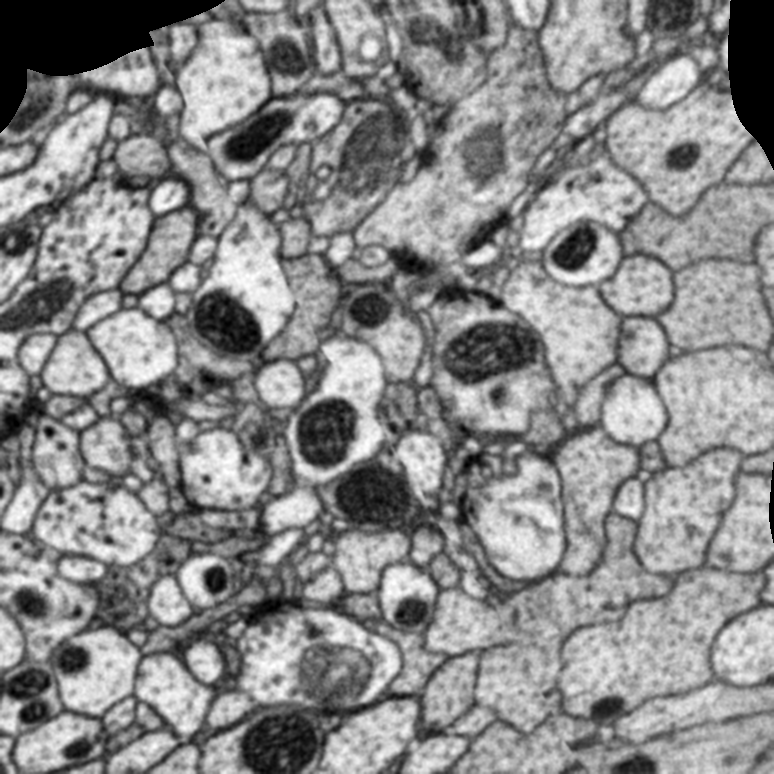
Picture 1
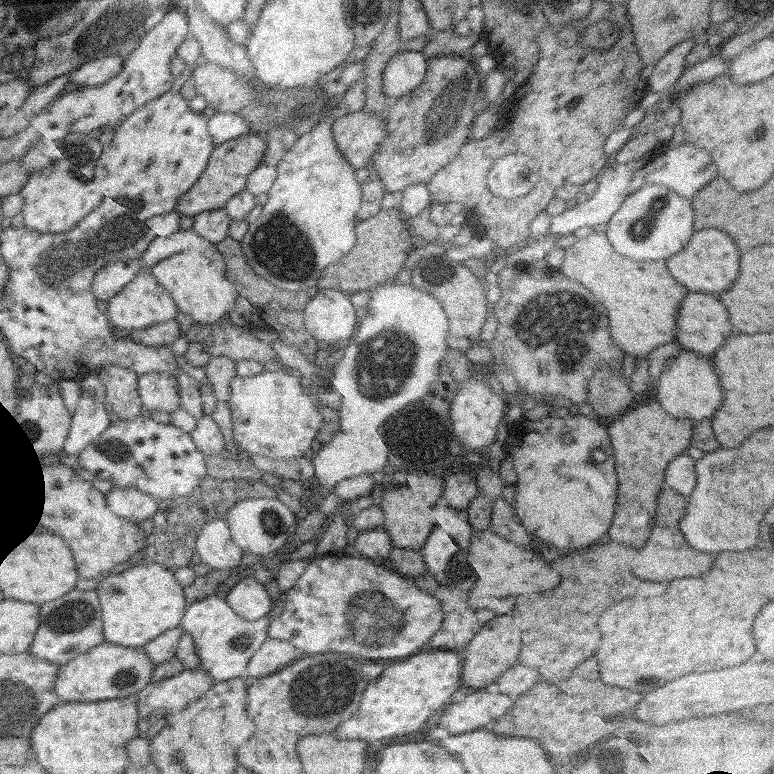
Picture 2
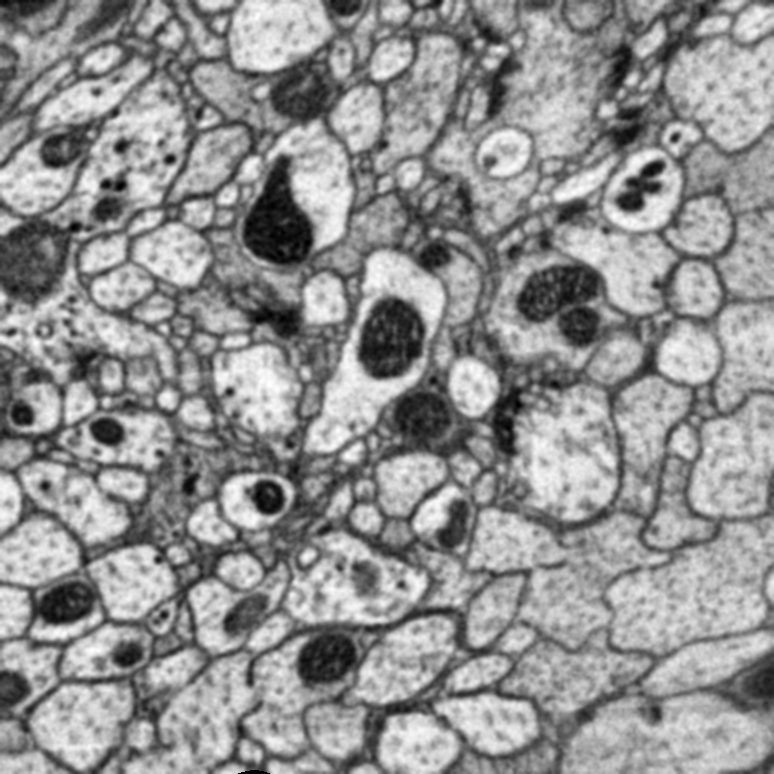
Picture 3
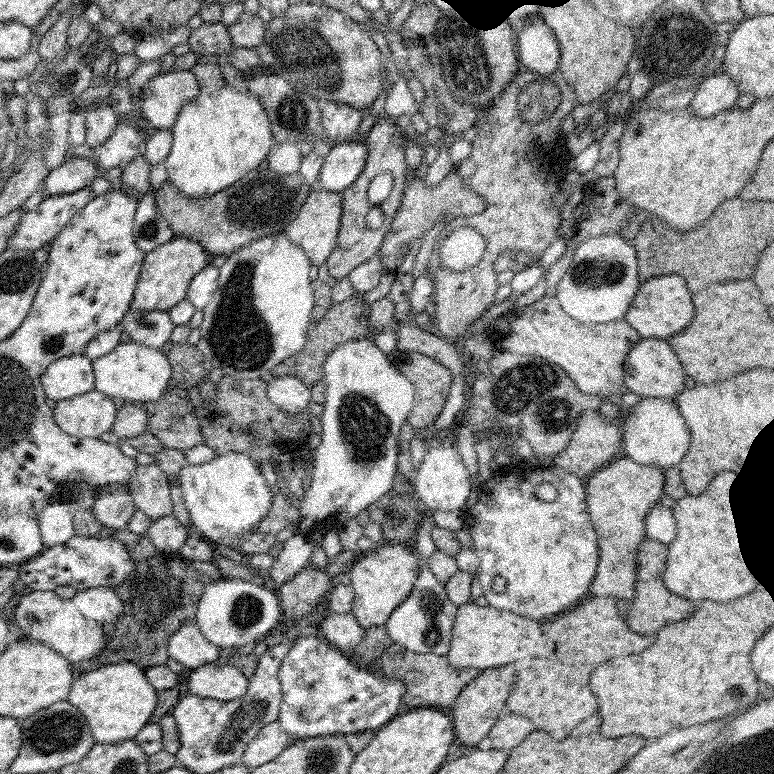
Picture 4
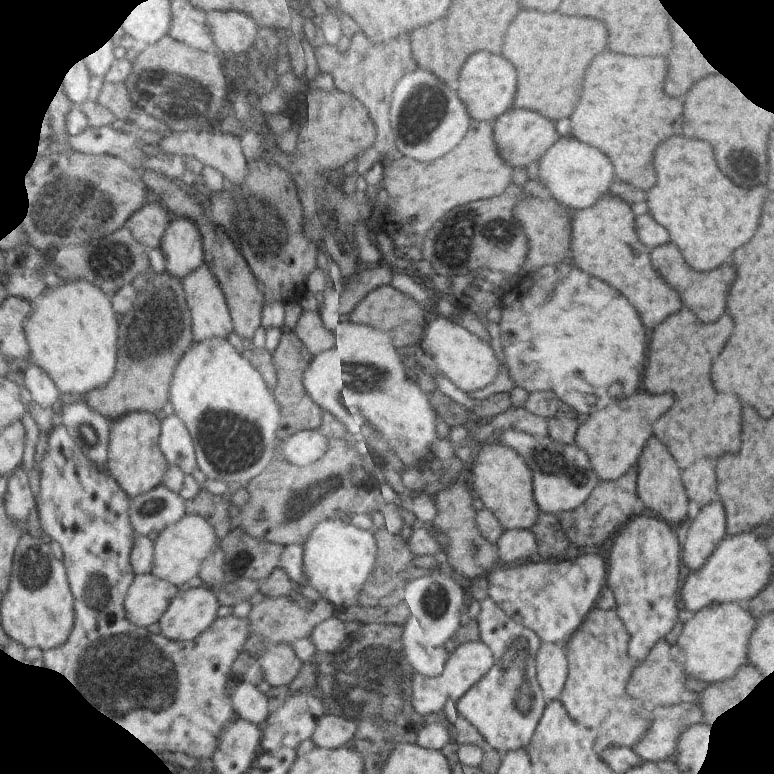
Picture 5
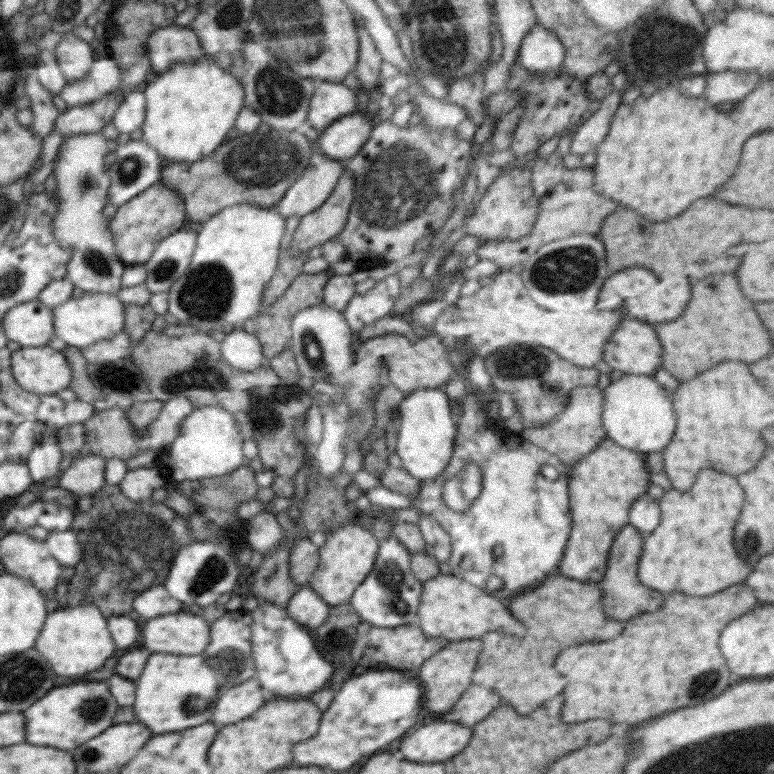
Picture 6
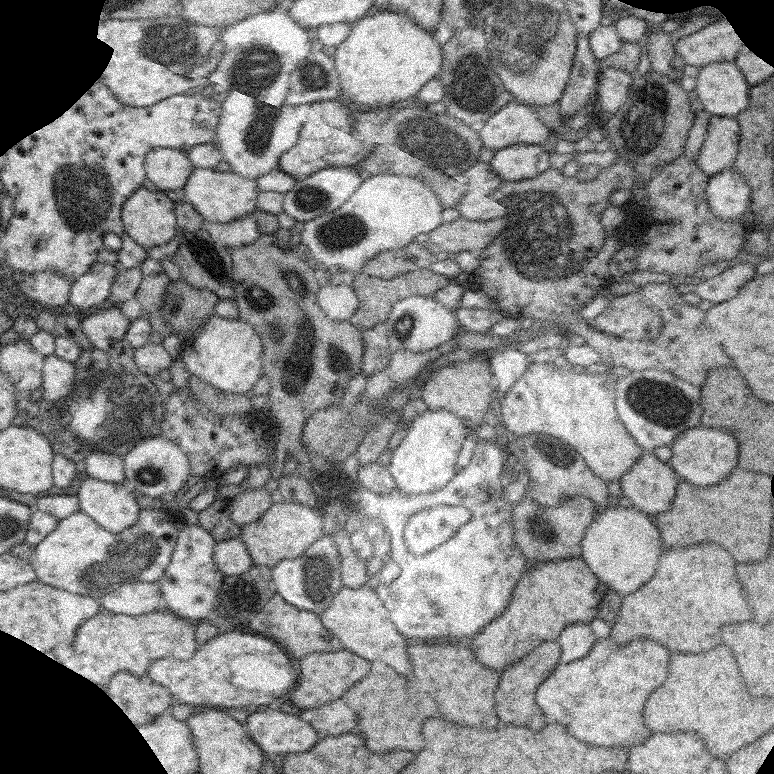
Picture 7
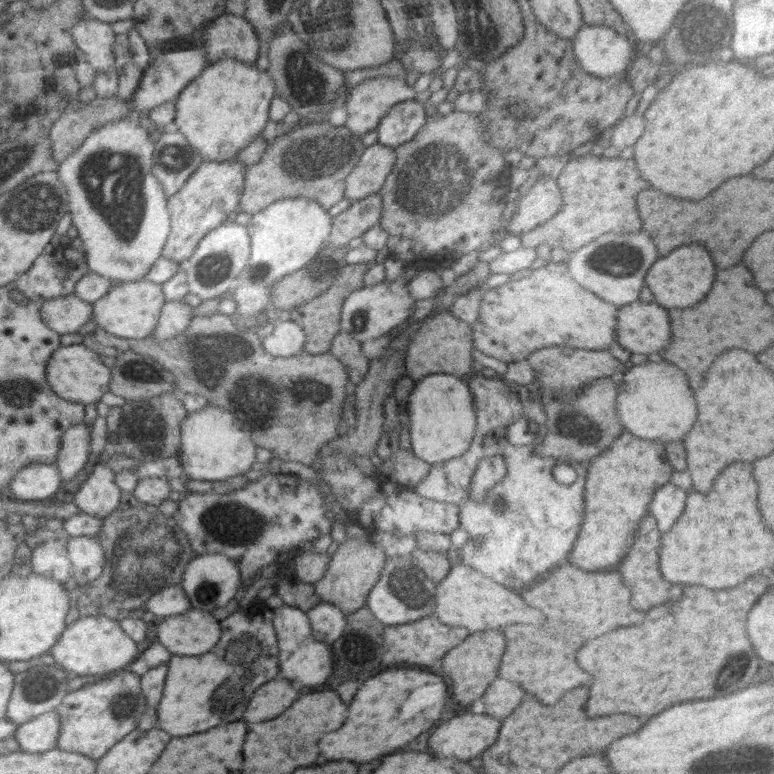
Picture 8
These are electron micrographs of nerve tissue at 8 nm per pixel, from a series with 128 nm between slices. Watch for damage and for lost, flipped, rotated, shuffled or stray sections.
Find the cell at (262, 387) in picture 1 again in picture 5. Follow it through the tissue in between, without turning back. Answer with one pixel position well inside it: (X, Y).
(301, 448)

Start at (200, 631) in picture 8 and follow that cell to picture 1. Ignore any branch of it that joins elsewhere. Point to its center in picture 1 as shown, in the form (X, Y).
(206, 660)

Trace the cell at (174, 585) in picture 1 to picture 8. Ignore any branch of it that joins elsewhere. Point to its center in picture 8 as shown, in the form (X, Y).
(172, 601)

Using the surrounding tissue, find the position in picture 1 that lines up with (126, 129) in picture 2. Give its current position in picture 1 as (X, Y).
(60, 209)

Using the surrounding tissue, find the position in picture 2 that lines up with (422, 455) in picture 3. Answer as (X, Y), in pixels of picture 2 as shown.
(416, 475)

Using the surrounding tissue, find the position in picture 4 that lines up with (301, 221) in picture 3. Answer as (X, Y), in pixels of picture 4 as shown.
(262, 332)

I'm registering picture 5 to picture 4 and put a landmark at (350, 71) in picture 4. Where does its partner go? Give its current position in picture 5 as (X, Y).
(111, 184)

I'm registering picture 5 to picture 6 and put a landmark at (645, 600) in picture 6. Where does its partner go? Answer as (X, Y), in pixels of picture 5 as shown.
(721, 283)

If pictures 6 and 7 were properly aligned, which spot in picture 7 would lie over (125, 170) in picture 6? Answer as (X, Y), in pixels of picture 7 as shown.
(305, 78)

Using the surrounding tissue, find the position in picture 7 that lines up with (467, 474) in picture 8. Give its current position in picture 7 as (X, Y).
(422, 509)

